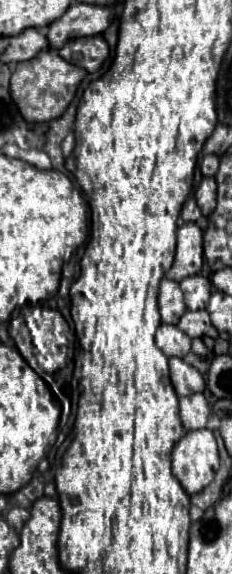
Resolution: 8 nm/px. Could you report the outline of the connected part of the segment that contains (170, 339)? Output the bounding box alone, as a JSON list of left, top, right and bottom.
[156,324,192,358]

